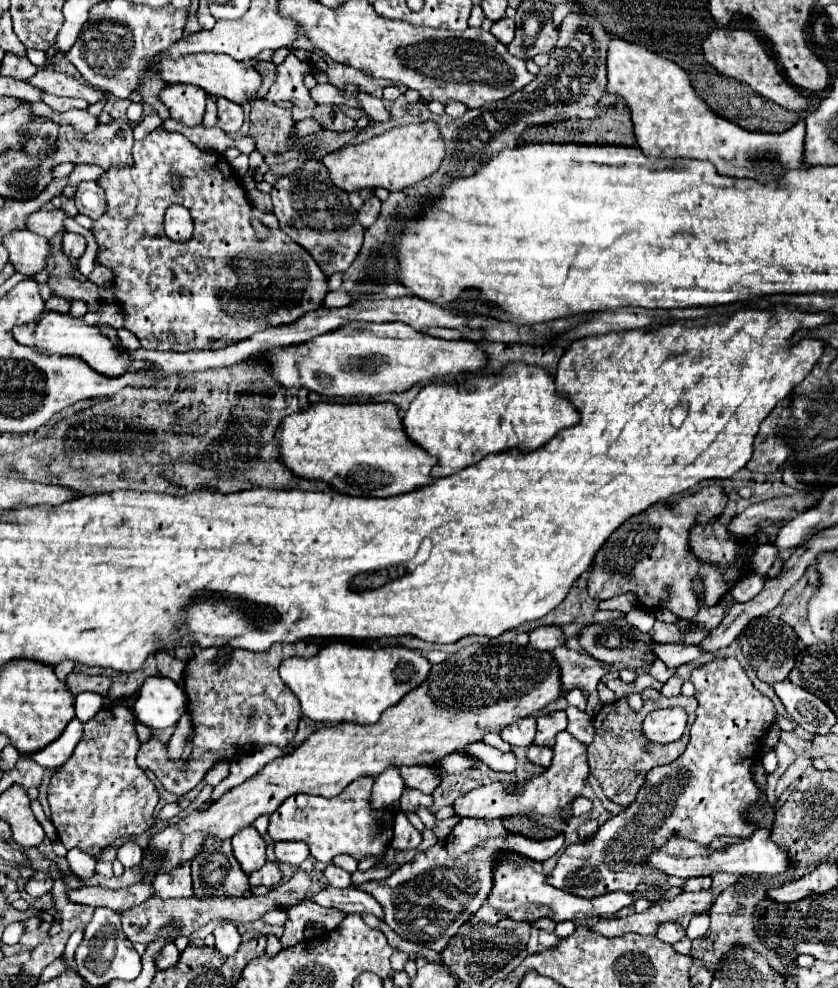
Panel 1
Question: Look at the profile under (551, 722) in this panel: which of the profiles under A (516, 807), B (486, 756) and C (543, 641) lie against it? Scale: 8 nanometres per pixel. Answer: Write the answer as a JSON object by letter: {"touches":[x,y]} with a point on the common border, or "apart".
{"A":{"touches":[556,736]},"B":"apart","C":"apart"}

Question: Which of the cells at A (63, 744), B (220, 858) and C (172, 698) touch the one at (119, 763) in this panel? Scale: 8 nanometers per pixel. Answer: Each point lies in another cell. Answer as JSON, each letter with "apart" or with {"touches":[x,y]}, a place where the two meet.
{"A":{"touches":[74,748]},"B":"apart","C":{"touches":[133,714]}}

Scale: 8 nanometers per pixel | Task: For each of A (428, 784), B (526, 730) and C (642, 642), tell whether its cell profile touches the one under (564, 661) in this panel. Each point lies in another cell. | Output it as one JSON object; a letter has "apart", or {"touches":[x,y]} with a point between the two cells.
{"A":"apart","B":"apart","C":{"touches":[596,658]}}

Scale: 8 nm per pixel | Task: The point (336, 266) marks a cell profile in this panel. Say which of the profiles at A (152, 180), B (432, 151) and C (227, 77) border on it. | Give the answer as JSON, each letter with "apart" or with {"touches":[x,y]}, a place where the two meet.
{"A":{"touches":[300,245]},"B":{"touches":[330,177]},"C":"apart"}

